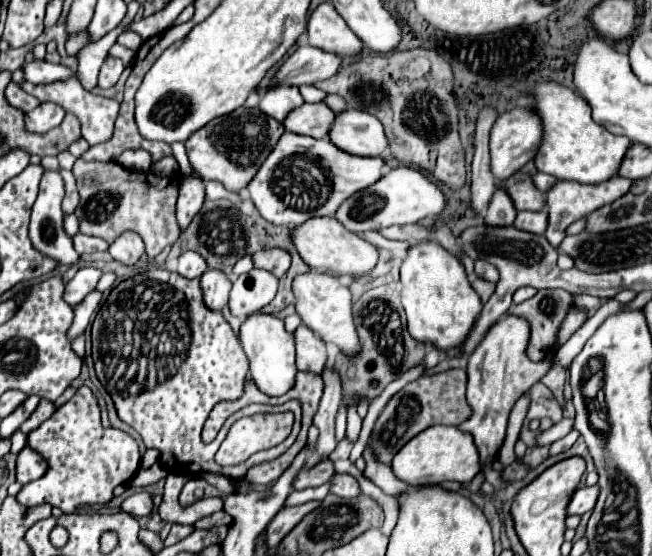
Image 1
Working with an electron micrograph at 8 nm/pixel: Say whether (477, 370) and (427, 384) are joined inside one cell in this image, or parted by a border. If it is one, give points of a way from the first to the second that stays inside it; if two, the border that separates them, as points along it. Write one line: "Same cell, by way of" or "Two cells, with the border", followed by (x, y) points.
Two cells, with the border (458, 426), (471, 415), (471, 407), (468, 405), (465, 396), (468, 382), (465, 368)

